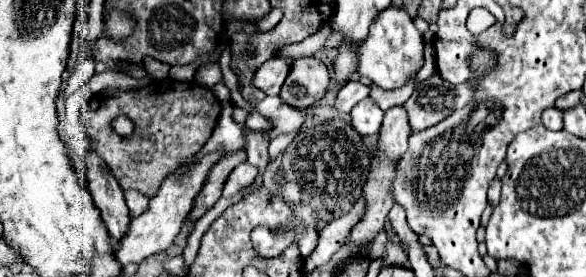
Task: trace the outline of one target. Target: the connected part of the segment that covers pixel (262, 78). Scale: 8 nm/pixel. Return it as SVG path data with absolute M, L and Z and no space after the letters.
M269 59L265 61L253 77L253 85L265 95L279 95L279 89L287 77L291 59Z

